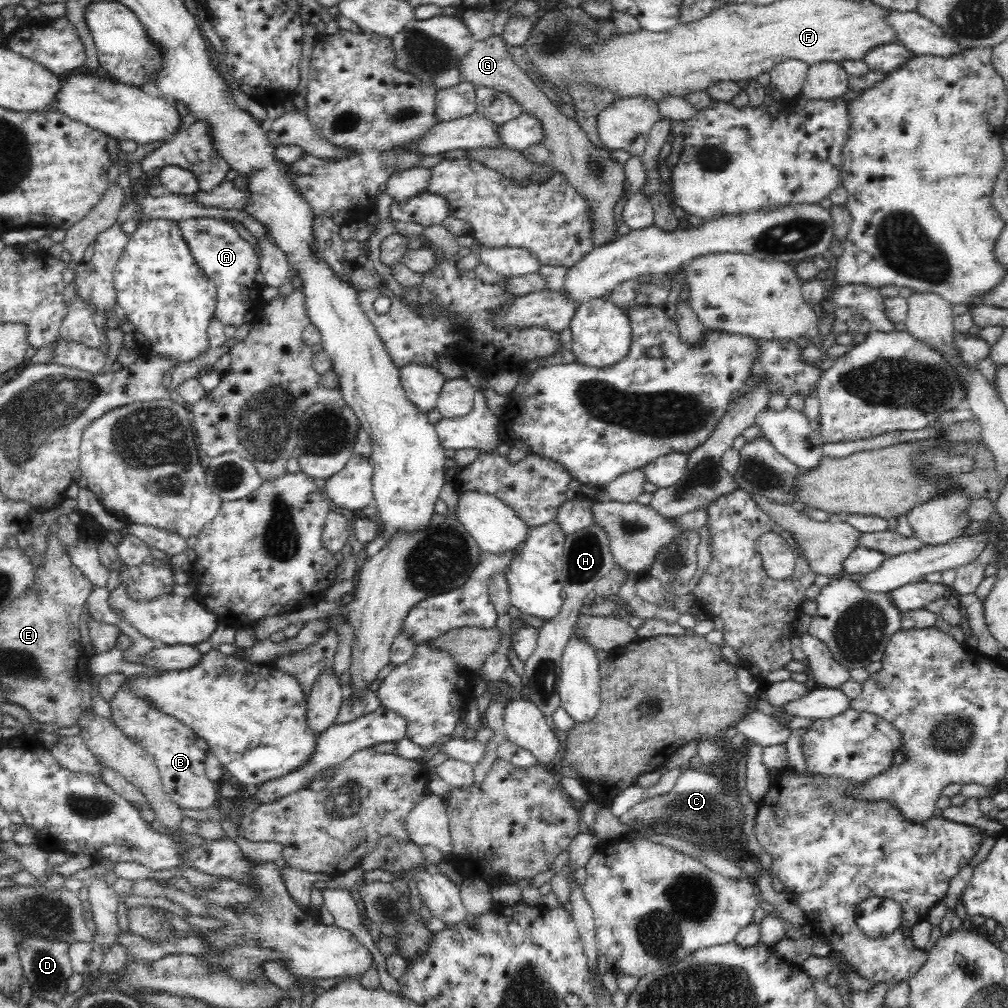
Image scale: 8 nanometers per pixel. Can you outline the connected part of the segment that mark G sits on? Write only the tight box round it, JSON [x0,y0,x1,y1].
[459,34,626,247]

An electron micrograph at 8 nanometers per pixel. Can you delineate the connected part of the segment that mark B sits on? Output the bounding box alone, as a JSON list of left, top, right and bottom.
[107,687,218,810]

